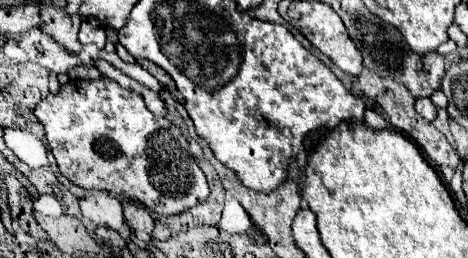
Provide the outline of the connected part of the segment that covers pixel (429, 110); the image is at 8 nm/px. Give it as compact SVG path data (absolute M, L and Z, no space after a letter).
M417 98L415 100L415 110L427 120L427 122L433 122L435 116L437 116L437 108L433 106L433 102L429 98Z

